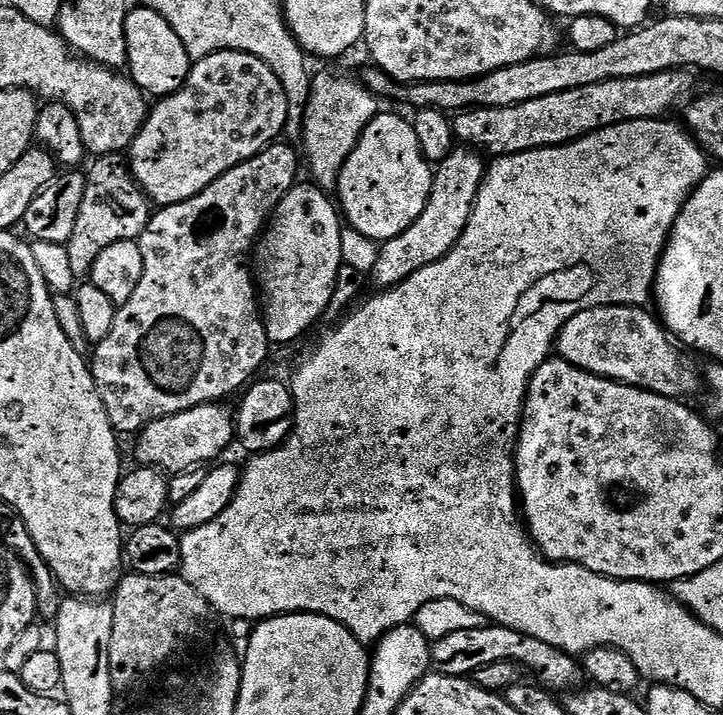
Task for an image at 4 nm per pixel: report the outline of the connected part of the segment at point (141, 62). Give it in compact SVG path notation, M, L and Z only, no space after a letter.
M143 6L133 7L124 27L128 62L126 72L130 79L149 97L163 98L174 94L186 82L193 61L182 46L182 38L174 34L174 26L154 10Z

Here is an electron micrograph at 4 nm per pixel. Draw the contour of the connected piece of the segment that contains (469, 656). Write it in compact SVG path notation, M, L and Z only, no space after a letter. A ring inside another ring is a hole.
M488 622L482 628L455 631L454 634L431 641L431 645L431 671L442 676L468 678L482 666L490 666L490 662L510 662L525 673L533 672L536 675L533 676L535 683L553 694L571 694L586 684L585 671L575 655L558 650L546 642L538 642L538 638L518 630L503 628L501 624Z

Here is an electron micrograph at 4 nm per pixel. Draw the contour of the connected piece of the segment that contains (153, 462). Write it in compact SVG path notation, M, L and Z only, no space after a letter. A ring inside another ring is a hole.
M220 402L199 404L185 412L151 420L135 437L136 456L140 459L137 461L168 474L187 472L189 468L200 468L219 461L236 434L233 409L224 406Z

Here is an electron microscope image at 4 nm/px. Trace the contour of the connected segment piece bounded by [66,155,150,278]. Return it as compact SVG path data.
M119 155L102 156L91 161L92 169L86 172L86 190L82 194L82 206L78 206L78 222L74 222L74 234L66 245L70 254L70 267L77 278L91 273L98 254L114 242L139 241L150 219L150 201L132 177L131 167L124 164Z

